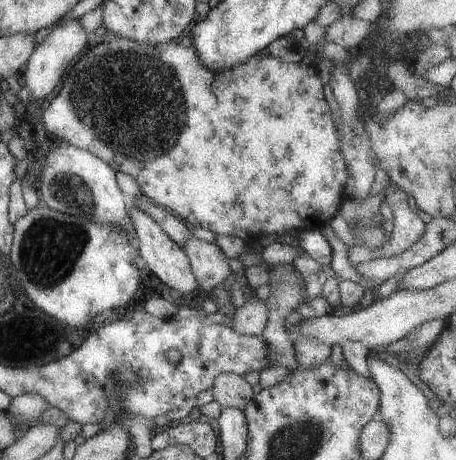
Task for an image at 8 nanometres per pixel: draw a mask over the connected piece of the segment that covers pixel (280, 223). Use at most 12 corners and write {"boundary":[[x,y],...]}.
{"boundary":[[111,34],[54,139],[193,228],[320,230],[347,165],[315,65]]}

